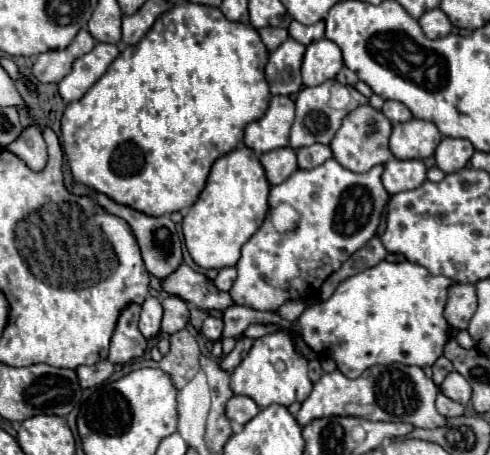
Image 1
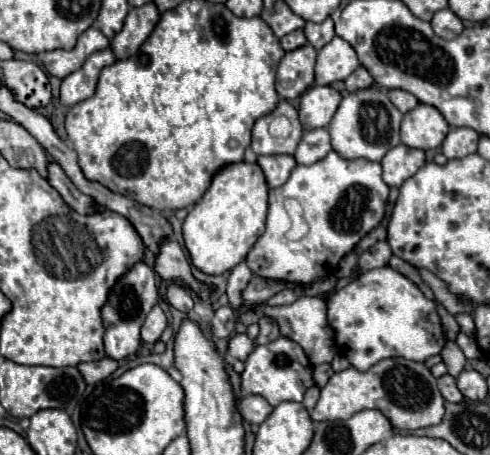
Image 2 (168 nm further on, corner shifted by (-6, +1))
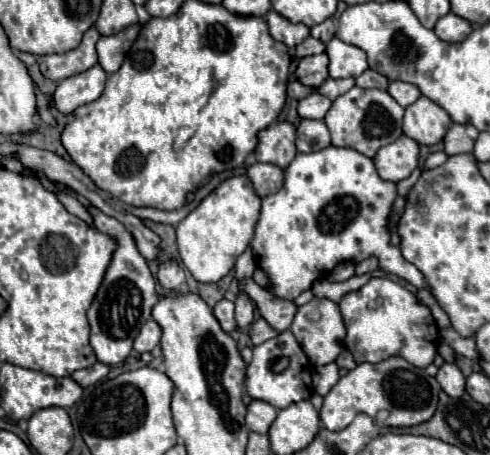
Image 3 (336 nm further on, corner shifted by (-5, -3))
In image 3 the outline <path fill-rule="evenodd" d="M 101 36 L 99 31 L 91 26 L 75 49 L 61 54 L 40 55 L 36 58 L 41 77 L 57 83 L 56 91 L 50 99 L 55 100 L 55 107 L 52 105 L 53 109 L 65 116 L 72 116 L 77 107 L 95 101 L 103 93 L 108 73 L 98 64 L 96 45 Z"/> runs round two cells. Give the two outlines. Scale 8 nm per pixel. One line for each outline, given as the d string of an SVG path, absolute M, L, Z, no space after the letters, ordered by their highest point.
M91 26L75 49L61 54L37 56L36 62L39 64L41 77L58 83L98 64L96 45L101 36L99 31Z
M96 64L90 69L87 69L87 71L79 73L79 75L72 75L71 77L67 77L67 79L58 81L56 91L50 98L51 101L55 100L55 107L52 105L53 109L58 110L65 116L72 116L72 113L75 112L77 107L87 105L87 103L91 103L91 101L95 101L95 99L101 96L106 85L107 76L108 73L105 69L101 65Z

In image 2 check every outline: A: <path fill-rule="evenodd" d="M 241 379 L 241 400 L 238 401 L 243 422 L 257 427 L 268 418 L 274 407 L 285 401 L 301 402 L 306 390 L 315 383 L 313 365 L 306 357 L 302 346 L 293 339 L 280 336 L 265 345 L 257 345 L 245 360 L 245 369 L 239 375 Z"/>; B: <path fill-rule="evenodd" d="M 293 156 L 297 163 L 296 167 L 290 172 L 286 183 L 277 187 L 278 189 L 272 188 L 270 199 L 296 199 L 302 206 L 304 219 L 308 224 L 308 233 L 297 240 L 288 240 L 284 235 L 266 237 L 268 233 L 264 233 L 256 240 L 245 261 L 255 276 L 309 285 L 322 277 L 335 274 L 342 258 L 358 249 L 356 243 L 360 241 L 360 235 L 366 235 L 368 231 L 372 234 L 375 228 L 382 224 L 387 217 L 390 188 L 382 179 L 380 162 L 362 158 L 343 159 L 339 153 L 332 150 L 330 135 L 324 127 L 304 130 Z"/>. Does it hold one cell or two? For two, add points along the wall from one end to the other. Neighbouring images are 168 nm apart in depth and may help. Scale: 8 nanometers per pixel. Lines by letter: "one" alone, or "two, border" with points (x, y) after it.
A: two, border (244, 395), (247, 393), (259, 394), (273, 407)
B: two, border (332, 150), (315, 162), (297, 164)

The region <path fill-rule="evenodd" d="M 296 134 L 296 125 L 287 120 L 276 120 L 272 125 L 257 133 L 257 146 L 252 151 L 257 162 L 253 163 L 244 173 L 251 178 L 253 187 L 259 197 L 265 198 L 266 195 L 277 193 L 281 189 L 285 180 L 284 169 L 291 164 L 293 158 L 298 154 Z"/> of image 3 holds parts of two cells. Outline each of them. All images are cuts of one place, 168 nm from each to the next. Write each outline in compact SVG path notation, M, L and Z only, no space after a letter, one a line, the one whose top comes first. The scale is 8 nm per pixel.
M276 120L257 133L257 146L252 154L257 162L273 163L286 169L298 154L296 134L296 125L287 120Z
M253 163L244 173L251 178L253 187L261 198L277 193L285 180L284 169L273 163Z

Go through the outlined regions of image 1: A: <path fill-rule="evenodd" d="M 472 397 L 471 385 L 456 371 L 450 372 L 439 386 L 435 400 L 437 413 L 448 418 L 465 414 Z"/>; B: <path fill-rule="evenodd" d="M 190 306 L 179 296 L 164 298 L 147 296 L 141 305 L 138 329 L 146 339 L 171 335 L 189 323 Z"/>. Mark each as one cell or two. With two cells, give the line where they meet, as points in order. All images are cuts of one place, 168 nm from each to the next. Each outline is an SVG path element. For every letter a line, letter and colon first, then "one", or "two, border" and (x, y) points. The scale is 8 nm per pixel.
A: two, border (439, 393), (442, 392), (447, 397), (467, 406)
B: two, border (161, 298), (162, 317), (160, 332), (162, 334)

